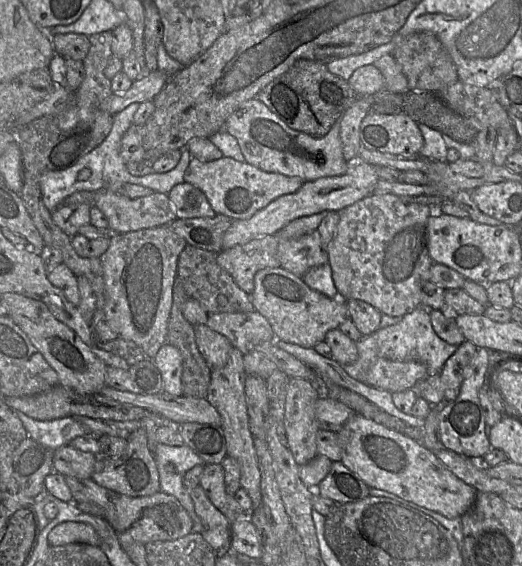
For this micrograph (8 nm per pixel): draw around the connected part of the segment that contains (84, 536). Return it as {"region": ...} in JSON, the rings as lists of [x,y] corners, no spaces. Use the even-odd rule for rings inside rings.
{"region":[[[66,521],[55,526],[48,535],[50,546],[61,546],[70,543],[100,546],[100,539],[95,529],[82,522]]]}

